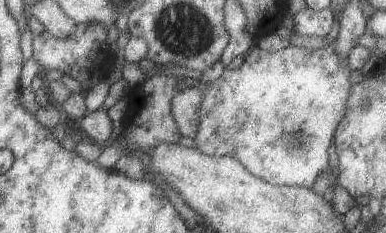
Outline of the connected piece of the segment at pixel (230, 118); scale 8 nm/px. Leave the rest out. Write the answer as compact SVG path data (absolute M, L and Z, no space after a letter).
M333 44L317 50L290 45L277 52L254 47L242 67L226 69L216 81L204 86L205 102L201 107L197 147L209 156L234 156L253 174L277 186L313 189L321 174L329 174L331 184L337 188L340 177L333 171L329 150L336 144L337 130L349 114L349 100L354 88L351 69Z

